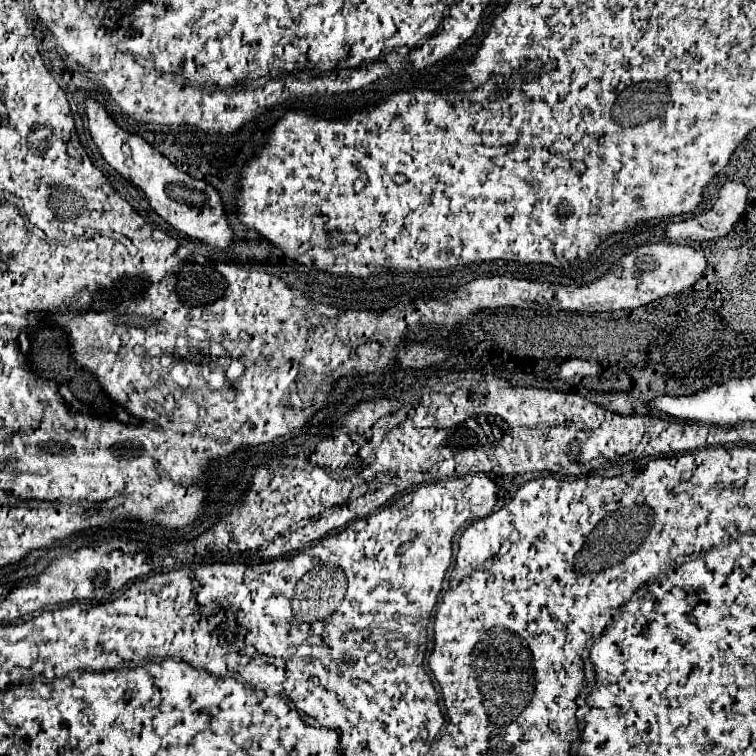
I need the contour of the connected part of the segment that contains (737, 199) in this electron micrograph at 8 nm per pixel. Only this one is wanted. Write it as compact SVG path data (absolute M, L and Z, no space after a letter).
M728 181L720 189L720 197L716 205L696 219L688 219L682 223L672 223L666 227L666 235L672 241L710 241L720 239L732 231L744 213L748 203L746 185Z

